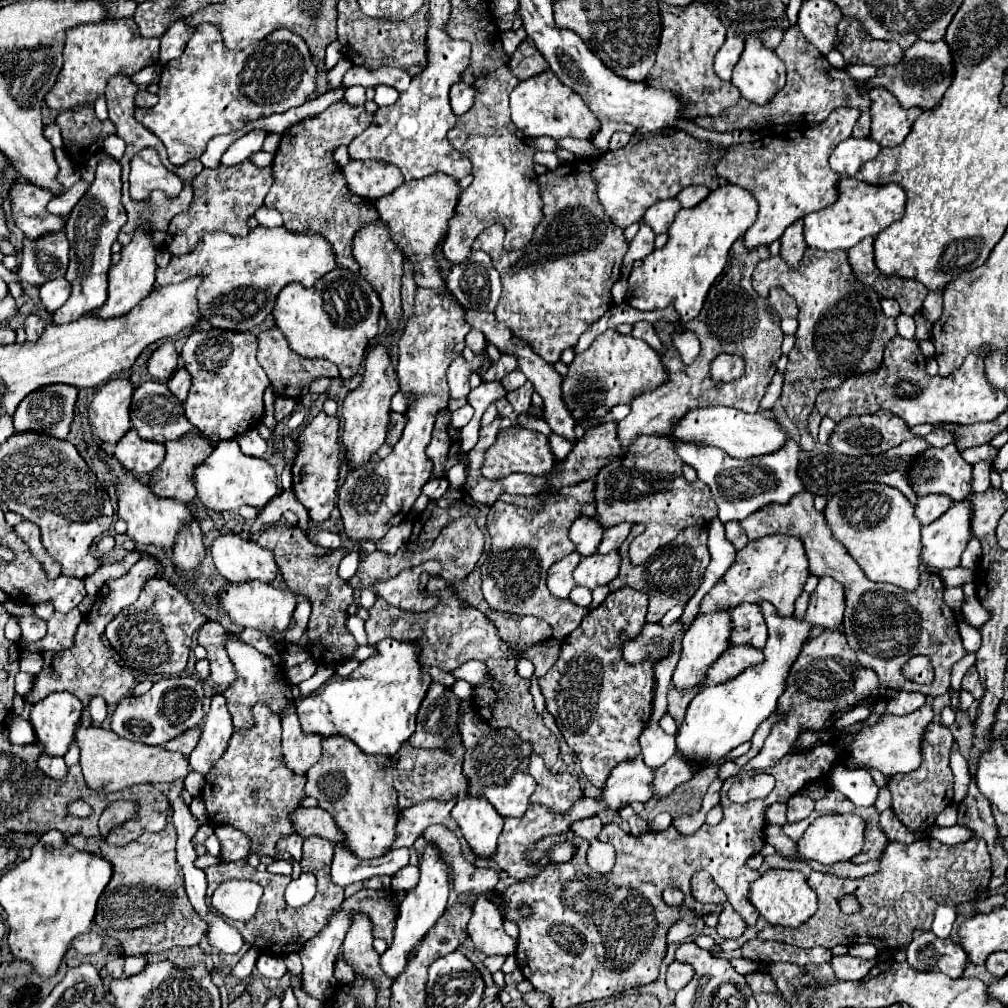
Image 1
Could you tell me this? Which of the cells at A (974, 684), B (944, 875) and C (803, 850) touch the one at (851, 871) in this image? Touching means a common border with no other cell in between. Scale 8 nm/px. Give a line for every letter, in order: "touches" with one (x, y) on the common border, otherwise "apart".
A: apart
B: touches (847, 876)
C: touches (829, 864)

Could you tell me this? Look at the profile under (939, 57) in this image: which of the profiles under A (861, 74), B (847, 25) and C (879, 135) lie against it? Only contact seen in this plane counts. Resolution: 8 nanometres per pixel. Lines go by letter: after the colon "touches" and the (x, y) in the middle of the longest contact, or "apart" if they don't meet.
A: touches (872, 77)
B: touches (896, 63)
C: touches (896, 98)

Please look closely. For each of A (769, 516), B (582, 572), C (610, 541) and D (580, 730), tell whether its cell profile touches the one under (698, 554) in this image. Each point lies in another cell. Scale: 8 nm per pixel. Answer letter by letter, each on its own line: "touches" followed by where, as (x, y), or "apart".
A: apart
B: touches (619, 566)
C: touches (626, 537)
D: touches (641, 591)

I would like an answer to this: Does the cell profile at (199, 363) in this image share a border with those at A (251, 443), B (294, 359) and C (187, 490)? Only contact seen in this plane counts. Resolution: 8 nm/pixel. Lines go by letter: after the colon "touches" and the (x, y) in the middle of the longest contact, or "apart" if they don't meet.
A: touches (246, 432)
B: touches (259, 362)
C: touches (209, 435)

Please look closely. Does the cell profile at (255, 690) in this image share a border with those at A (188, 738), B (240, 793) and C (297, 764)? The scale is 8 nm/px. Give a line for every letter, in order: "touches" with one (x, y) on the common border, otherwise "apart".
A: apart
B: touches (252, 717)
C: touches (286, 707)

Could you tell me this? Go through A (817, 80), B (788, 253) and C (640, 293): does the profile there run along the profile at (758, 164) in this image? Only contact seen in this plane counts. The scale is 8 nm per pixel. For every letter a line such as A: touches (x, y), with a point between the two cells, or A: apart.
A: touches (839, 107)
B: touches (790, 225)
C: touches (753, 197)

